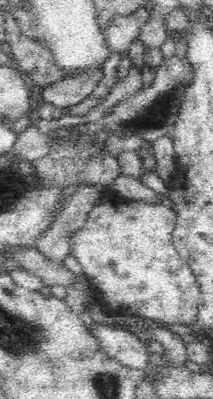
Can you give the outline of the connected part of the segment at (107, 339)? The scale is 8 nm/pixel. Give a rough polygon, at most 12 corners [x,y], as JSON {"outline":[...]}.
{"outline":[[93,322],[102,351],[125,368],[146,370],[150,356],[128,328]]}

